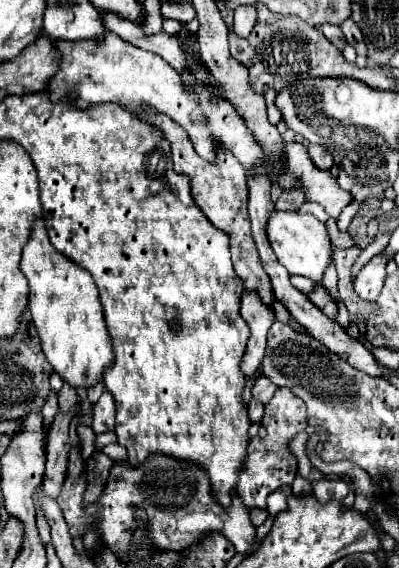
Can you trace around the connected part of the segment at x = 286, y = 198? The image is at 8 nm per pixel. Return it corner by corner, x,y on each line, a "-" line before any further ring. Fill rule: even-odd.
300,189
284,191
276,201
276,209
282,209
282,211
292,211
292,209
298,209
300,205
304,205
304,193
300,193

